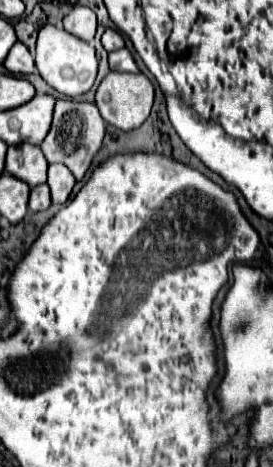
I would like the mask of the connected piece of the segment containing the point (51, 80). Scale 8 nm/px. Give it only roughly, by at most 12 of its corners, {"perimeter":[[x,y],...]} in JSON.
{"perimeter":[[62,28],[38,32],[36,68],[66,98],[96,80],[94,46]]}

